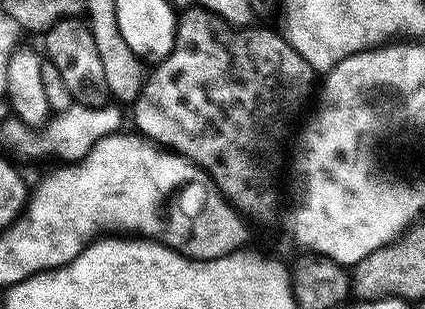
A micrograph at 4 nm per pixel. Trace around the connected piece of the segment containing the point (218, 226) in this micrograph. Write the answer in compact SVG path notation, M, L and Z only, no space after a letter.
M115 133L104 135L97 140L79 161L80 164L72 163L69 167L60 167L57 171L52 171L33 191L30 191L30 198L26 207L32 210L32 215L48 215L48 263L55 263L57 267L65 267L67 263L73 263L89 243L101 238L105 233L119 233L124 237L143 237L148 241L155 241L164 244L171 251L189 252L191 254L215 254L220 255L221 251L228 247L230 236L235 234L236 218L230 209L231 206L224 207L214 196L214 183L209 179L204 171L200 170L196 164L185 159L183 155L177 155L167 149L161 149L152 140L141 137L139 134L124 135L125 133Z

